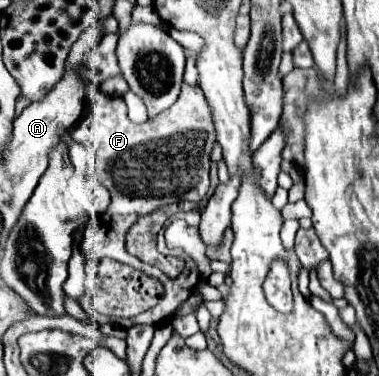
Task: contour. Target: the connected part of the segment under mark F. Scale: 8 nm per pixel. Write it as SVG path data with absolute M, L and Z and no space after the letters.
M183 83L181 97L173 107L159 113L155 119L149 119L141 125L135 125L127 119L127 107L123 97L111 97L101 93L99 89L89 89L87 105L77 121L77 125L69 131L71 139L81 143L83 147L91 149L101 165L101 183L111 193L111 205L100 216L103 221L94 224L86 224L81 239L81 252L85 257L85 271L87 271L87 289L85 295L79 299L79 305L89 313L91 311L91 297L93 289L99 285L97 277L97 265L103 257L117 259L129 267L141 269L147 275L157 277L167 295L159 301L157 307L153 307L149 313L141 313L131 319L117 319L115 325L121 329L127 329L131 325L139 323L161 323L171 319L171 315L177 311L177 307L191 295L193 287L199 283L201 275L197 269L197 263L189 257L185 257L185 273L171 279L161 269L151 267L137 257L131 257L125 251L125 235L131 229L131 225L139 219L139 215L153 213L169 203L177 201L191 201L201 203L207 189L209 189L209 167L211 167L211 149L215 145L215 127L213 127L213 113L209 109L209 103L205 101L205 95L199 85Z

